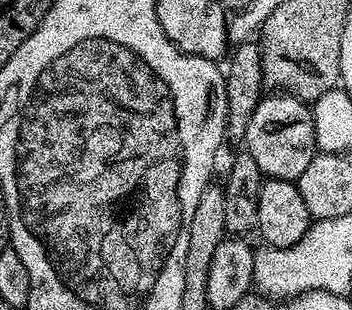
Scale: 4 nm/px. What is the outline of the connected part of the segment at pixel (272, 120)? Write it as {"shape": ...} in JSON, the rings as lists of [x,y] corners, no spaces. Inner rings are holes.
{"shape":[[[271,92],[260,98],[253,120],[247,125],[245,152],[257,160],[257,168],[267,178],[295,182],[317,152],[312,107],[286,92]]]}

